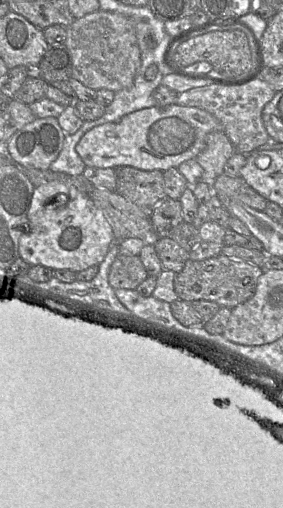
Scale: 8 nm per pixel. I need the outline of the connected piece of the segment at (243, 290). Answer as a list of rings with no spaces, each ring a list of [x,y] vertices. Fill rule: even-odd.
[[[223,254],[200,261],[188,259],[183,269],[175,274],[174,291],[180,300],[188,303],[208,300],[233,309],[253,296],[262,273],[259,266]]]

